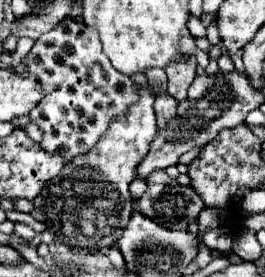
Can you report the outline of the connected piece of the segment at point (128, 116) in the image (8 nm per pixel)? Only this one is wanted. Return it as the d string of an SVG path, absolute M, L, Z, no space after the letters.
M150 83L140 87L140 99L136 103L132 103L124 115L114 117L110 121L104 137L100 137L100 141L88 153L84 153L84 157L76 157L74 161L68 161L64 165L64 169L60 171L60 175L54 177L52 181L48 181L48 185L44 185L42 193L34 199L32 217L46 223L48 231L54 233L58 241L66 243L72 249L88 249L88 251L102 251L102 253L116 245L116 239L120 237L120 233L132 213L132 199L130 199L128 185L136 177L136 165L148 153L148 143L152 141L152 137L158 131L156 117L154 117L154 95L156 93Z

